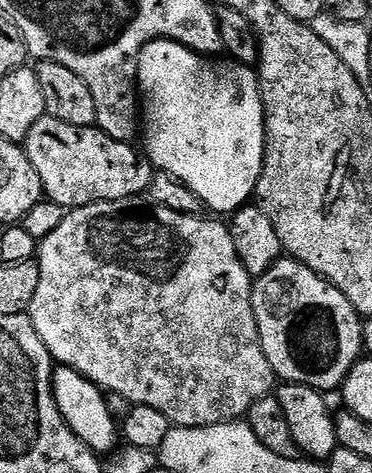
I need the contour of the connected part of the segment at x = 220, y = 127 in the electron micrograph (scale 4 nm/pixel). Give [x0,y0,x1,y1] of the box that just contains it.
[136,39,264,217]

